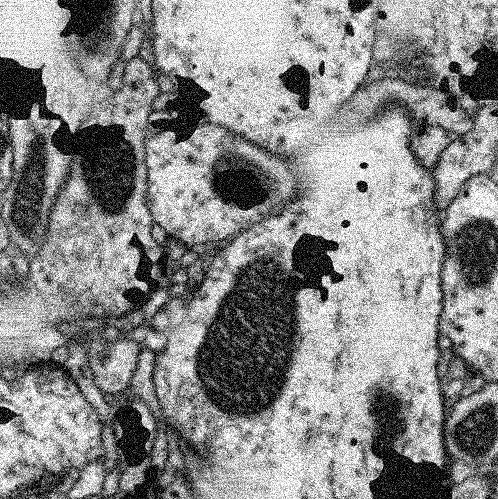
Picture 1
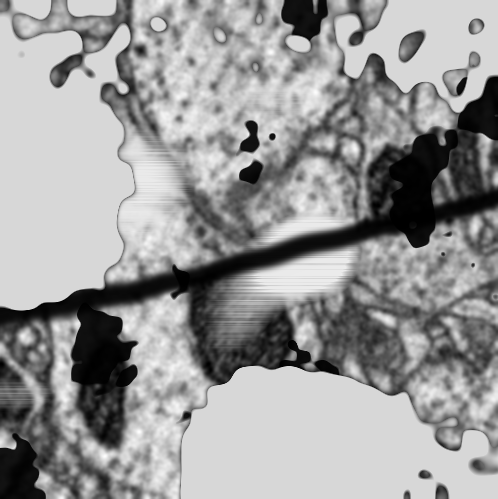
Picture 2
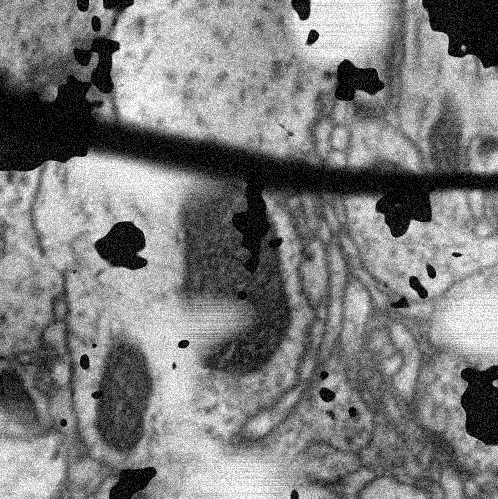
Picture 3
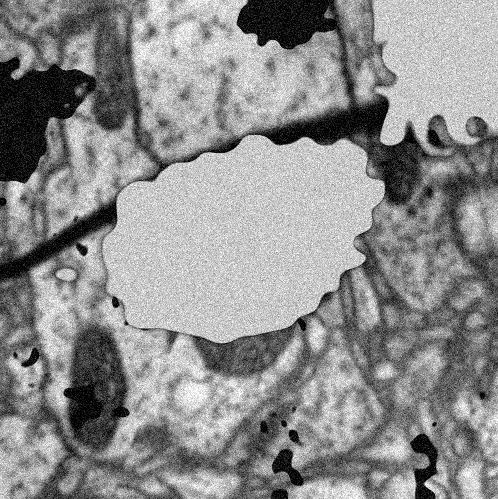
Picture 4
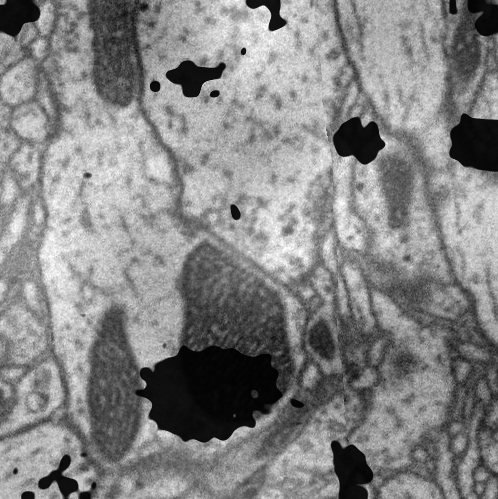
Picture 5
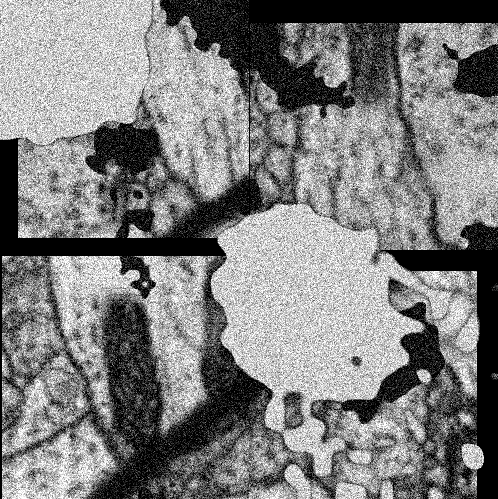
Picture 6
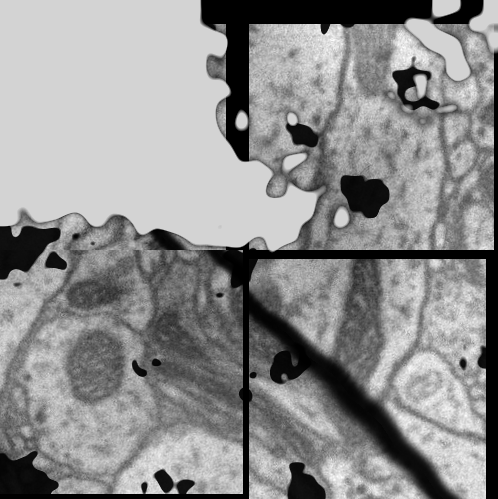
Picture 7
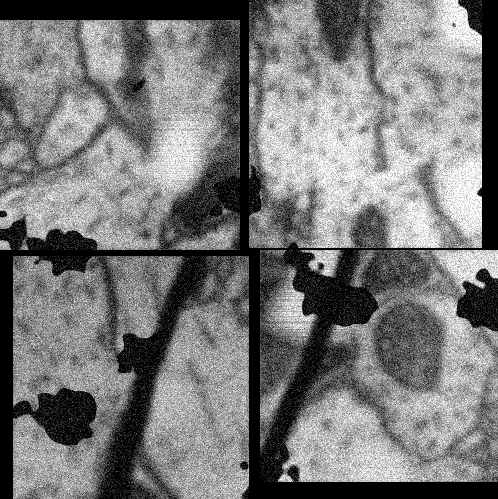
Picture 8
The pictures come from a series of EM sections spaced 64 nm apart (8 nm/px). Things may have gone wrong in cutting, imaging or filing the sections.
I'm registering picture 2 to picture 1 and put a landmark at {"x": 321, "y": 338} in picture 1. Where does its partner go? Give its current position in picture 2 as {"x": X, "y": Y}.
{"x": 170, "y": 315}

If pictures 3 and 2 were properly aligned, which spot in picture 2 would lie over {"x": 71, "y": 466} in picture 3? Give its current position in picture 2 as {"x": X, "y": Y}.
{"x": 53, "y": 446}

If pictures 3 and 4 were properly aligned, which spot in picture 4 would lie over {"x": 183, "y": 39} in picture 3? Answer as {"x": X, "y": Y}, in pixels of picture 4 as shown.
{"x": 195, "y": 58}

